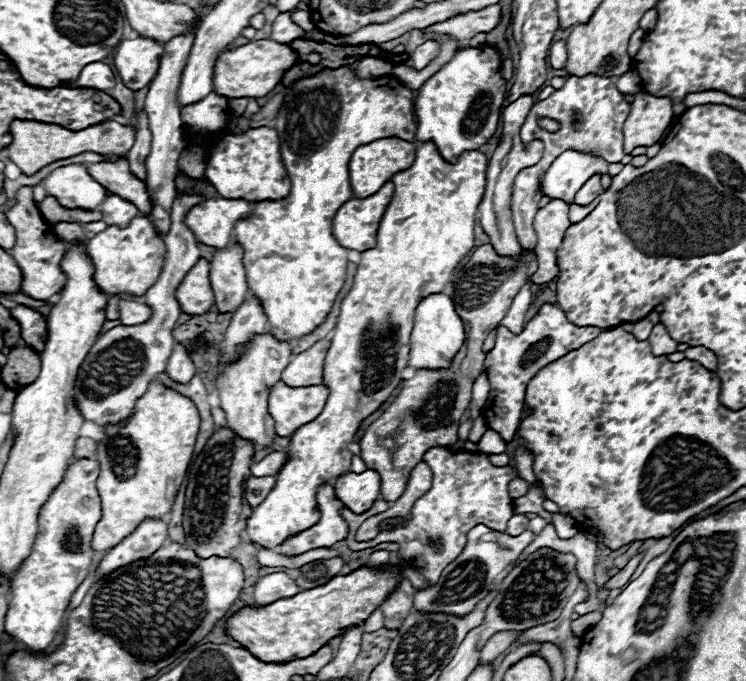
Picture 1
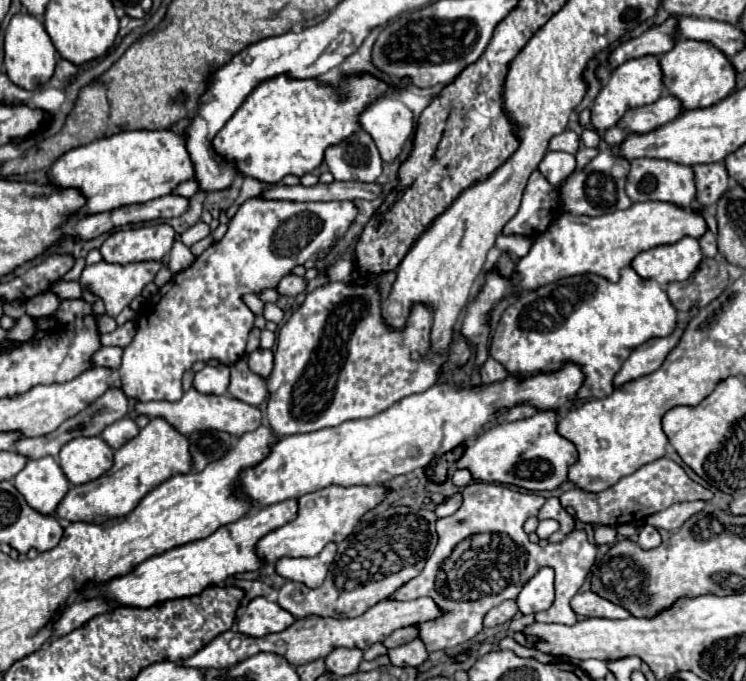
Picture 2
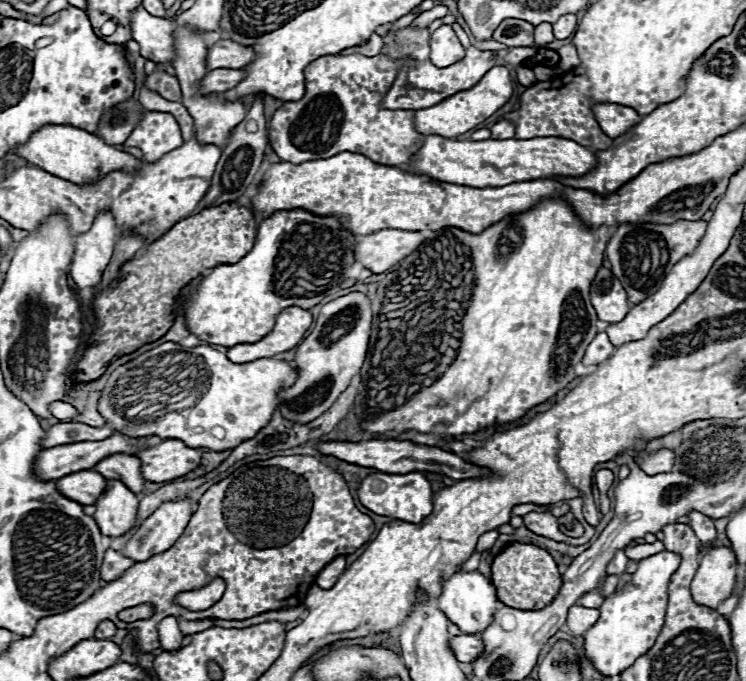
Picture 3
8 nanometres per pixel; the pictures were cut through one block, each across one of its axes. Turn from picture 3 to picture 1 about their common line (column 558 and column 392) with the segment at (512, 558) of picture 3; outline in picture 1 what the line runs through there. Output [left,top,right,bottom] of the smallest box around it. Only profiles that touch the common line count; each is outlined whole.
[224,568,400,662]

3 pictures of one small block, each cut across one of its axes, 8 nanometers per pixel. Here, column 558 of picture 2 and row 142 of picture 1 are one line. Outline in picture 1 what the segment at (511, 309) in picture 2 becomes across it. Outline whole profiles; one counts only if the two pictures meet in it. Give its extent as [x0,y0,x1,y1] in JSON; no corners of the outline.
[234,66,416,340]

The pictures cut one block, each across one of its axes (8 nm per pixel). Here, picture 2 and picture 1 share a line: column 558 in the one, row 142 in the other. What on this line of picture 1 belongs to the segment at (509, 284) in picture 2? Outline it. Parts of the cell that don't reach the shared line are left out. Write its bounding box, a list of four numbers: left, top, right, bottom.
[206,126,290,202]

